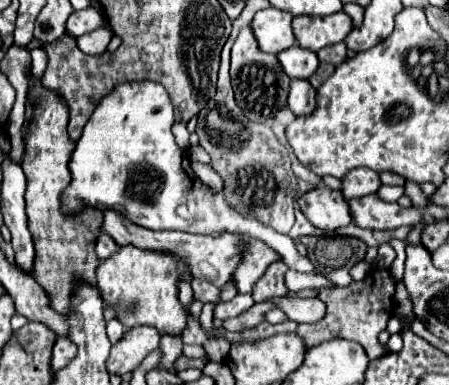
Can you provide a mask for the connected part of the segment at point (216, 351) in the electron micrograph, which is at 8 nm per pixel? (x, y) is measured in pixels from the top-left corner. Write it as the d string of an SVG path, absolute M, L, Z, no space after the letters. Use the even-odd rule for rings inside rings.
M224 337L208 340L203 346L207 352L207 362L223 362L231 347Z

